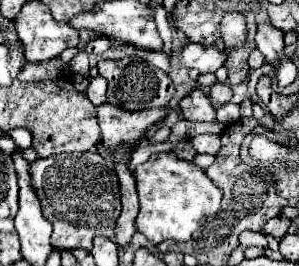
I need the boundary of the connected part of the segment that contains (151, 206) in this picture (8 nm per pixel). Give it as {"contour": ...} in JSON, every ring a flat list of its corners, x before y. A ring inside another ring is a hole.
{"contour":[[159,153,151,157,147,163,135,167,137,177,137,193,139,193,139,215,137,229,151,241,189,241,193,231,201,227,201,223,215,215,221,209,223,191,205,175,203,169,193,165,191,161,179,159,175,153]]}

